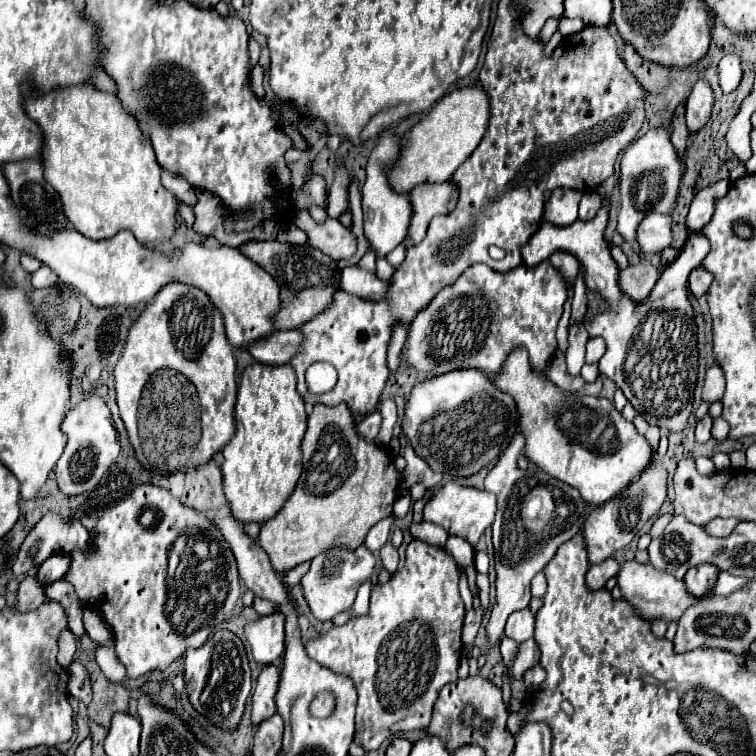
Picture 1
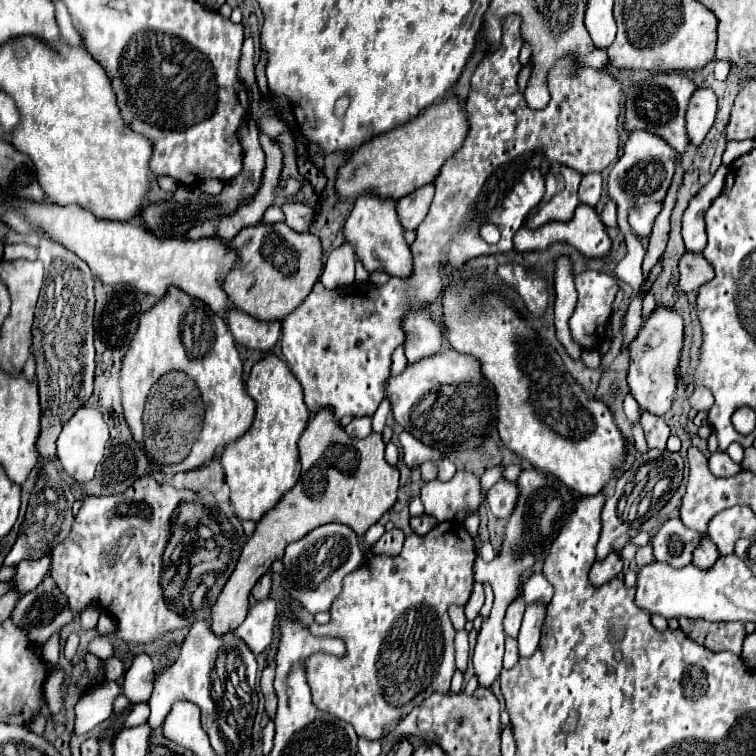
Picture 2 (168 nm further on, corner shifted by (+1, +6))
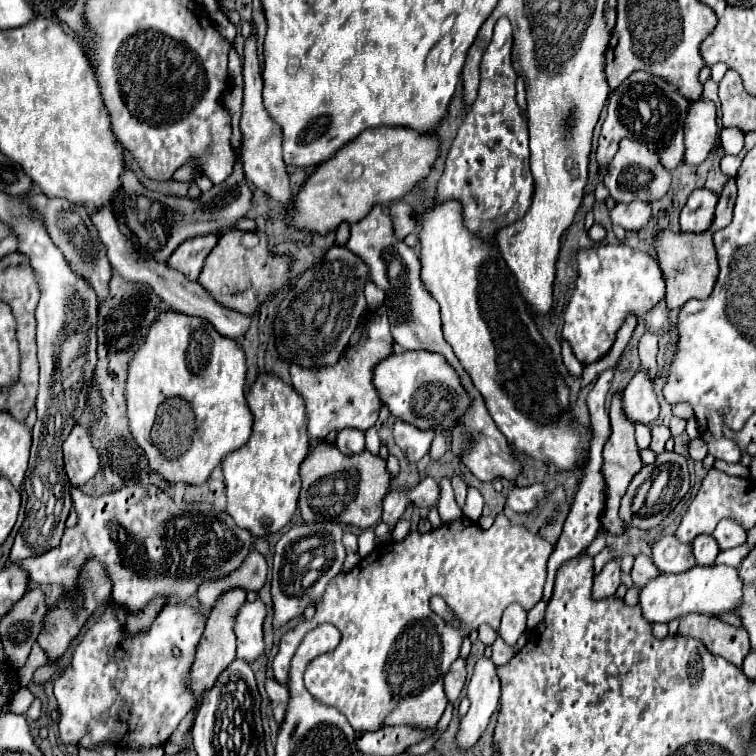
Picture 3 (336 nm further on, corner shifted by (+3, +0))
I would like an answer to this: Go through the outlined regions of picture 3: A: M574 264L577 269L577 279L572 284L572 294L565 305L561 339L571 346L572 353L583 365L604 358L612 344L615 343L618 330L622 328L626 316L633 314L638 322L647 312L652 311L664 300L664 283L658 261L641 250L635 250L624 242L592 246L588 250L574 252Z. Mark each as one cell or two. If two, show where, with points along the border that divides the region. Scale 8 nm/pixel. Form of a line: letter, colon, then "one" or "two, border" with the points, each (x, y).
A: one

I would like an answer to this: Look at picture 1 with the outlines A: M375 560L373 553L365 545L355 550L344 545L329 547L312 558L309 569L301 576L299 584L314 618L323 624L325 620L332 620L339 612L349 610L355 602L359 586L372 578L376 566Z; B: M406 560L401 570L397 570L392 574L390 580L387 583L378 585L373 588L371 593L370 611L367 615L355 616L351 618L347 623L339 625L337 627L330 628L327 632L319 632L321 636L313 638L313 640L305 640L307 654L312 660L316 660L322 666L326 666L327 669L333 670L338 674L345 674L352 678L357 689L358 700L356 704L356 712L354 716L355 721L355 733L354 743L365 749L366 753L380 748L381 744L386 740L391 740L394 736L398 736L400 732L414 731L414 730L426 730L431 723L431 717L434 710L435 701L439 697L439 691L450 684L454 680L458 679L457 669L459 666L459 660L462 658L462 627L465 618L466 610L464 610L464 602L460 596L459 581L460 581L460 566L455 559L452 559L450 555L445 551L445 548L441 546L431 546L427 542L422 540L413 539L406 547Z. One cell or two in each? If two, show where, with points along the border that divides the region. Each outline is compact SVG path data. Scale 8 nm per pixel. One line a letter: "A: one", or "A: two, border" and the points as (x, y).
A: one
B: one

